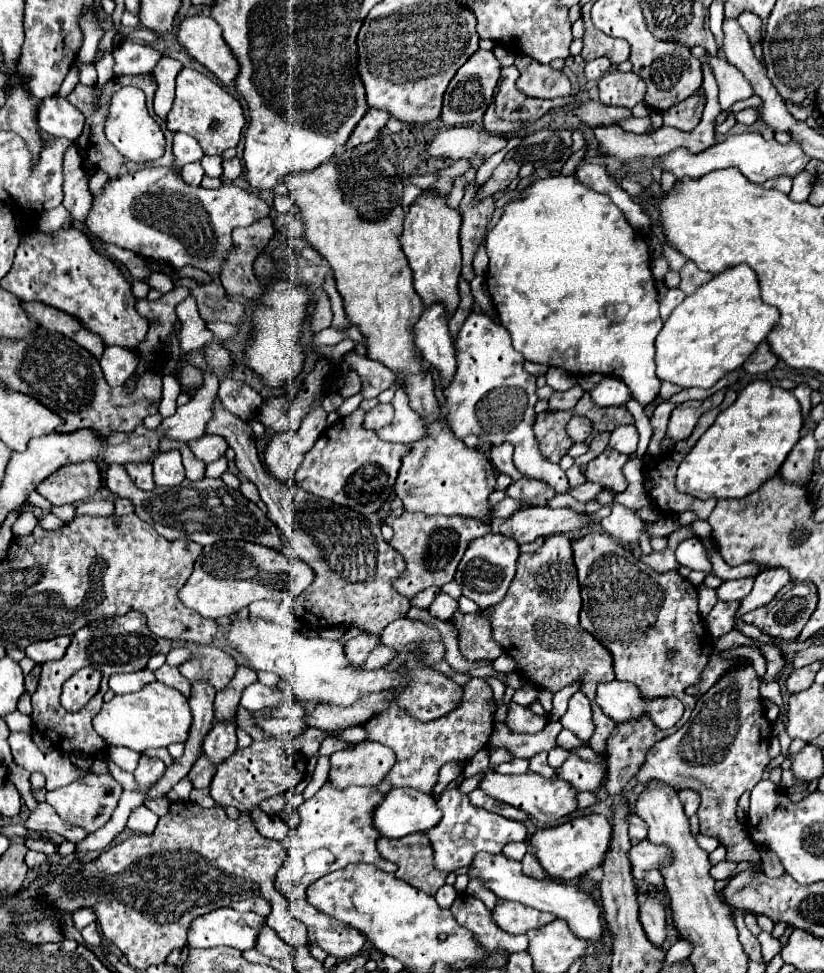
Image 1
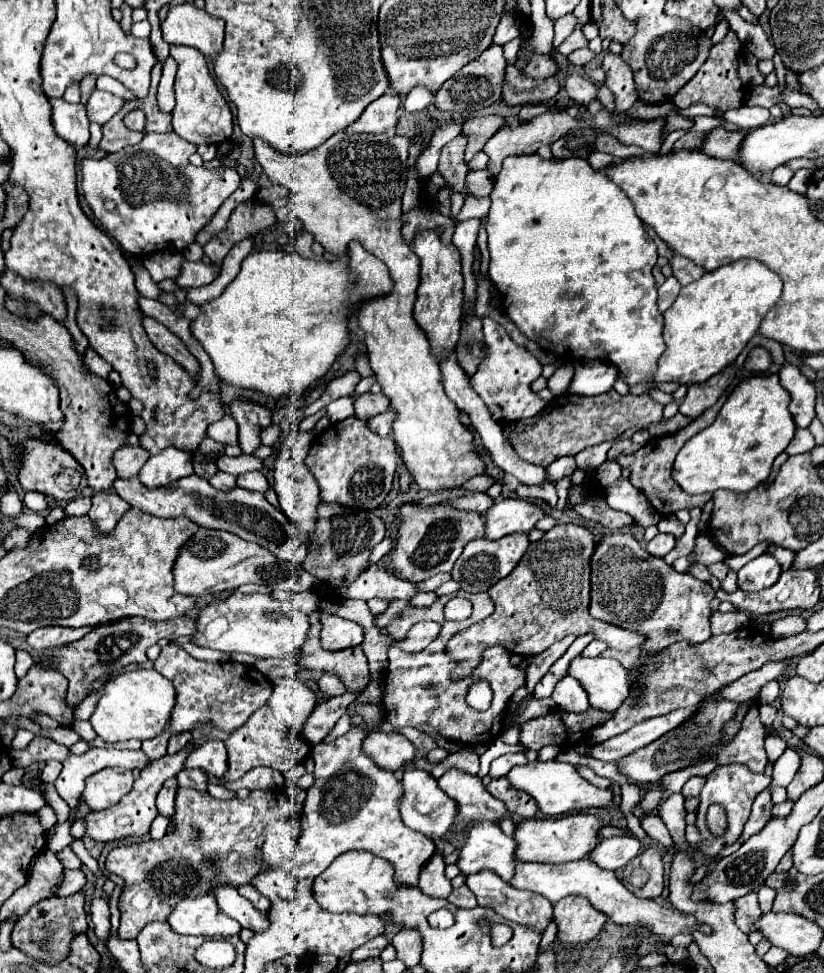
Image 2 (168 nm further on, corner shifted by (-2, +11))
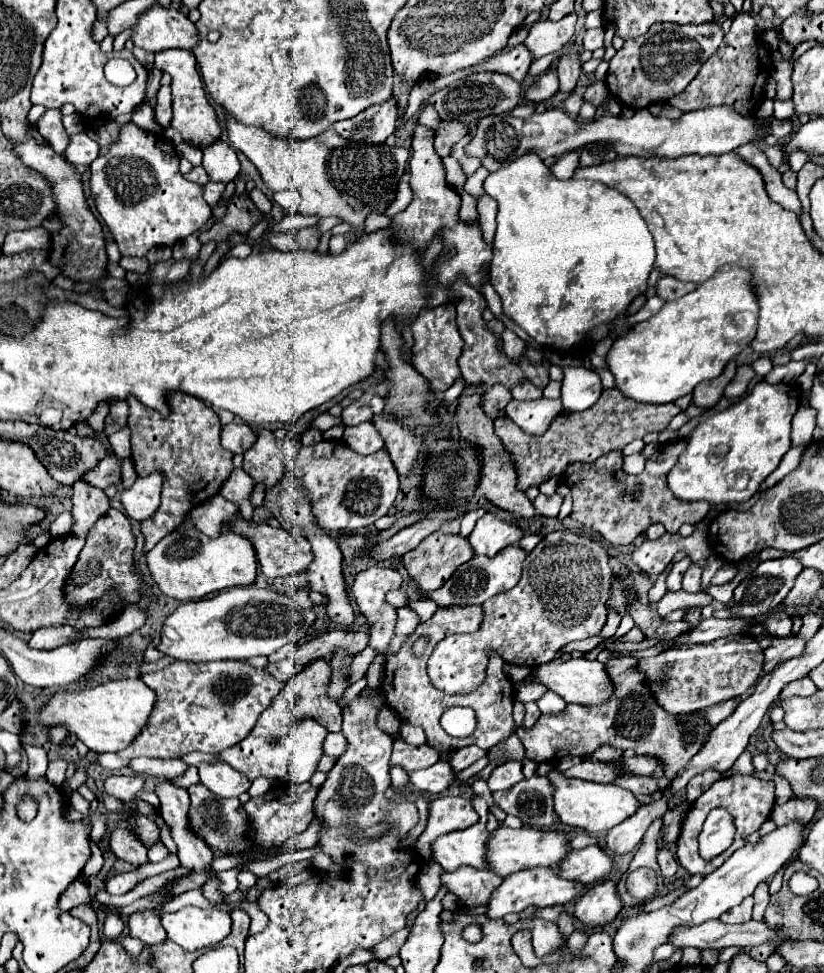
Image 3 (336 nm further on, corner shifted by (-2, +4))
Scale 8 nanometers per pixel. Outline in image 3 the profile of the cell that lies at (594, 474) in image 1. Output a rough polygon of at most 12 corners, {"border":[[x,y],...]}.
{"border":[[685,440],[657,446],[637,476],[611,454],[571,464],[571,518],[611,544],[651,524],[699,524],[709,502],[683,502],[665,478]]}

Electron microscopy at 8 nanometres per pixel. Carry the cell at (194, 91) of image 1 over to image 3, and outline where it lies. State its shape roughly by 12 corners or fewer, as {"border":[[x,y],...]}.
{"border":[[189,50],[155,54],[171,74],[171,126],[195,148],[221,136]]}

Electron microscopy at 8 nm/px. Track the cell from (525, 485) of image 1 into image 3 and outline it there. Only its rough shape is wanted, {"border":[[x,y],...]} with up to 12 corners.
{"border":[[539,494],[533,500],[539,516],[557,518],[563,496]]}

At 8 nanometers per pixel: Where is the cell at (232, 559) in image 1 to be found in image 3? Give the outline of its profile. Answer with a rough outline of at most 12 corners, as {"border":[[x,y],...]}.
{"border":[[167,534],[147,552],[157,588],[181,602],[257,580],[249,540]]}

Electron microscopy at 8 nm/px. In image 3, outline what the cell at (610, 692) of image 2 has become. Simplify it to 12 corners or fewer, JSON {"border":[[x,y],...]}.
{"border":[[559,658],[533,678],[567,702],[603,706],[615,686],[599,660]]}

